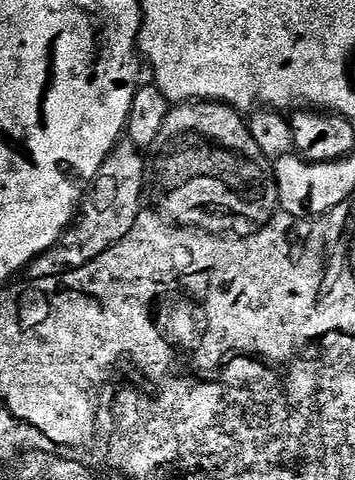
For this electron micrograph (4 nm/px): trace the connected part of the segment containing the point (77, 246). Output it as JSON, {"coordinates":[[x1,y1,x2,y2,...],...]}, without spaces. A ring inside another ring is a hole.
{"coordinates":[[128,139,121,140,91,182,92,189,85,194,72,226,55,246,45,255,39,255,26,268,27,278,33,280,64,275,94,261,106,249,122,241,144,210,142,197,146,195,146,174,146,159,141,150]]}

